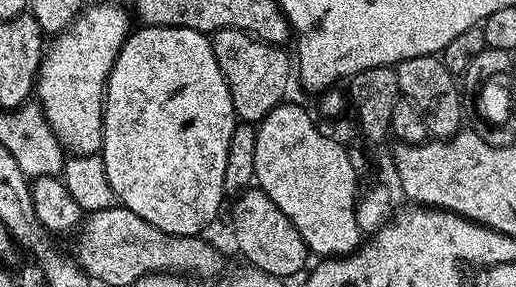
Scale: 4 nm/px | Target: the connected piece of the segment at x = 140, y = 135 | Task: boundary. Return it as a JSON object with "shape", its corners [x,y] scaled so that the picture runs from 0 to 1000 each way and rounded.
{"shape":[[[291,87],[271,94],[271,105],[258,111],[233,171],[231,195],[209,268],[209,307],[202,341],[202,474],[198,481],[198,557],[202,568],[203,610],[209,613],[213,652],[225,672],[231,711],[242,728],[260,735],[283,777],[306,791],[316,812],[329,812],[335,826],[378,826],[393,815],[395,794],[419,756],[426,711],[438,697],[434,669],[434,613],[438,610],[438,554],[442,516],[450,481],[450,453],[457,446],[461,411],[450,348],[442,293],[426,258],[419,209],[411,192],[407,143],[397,118],[386,115],[382,101],[351,101],[341,87]]]}

